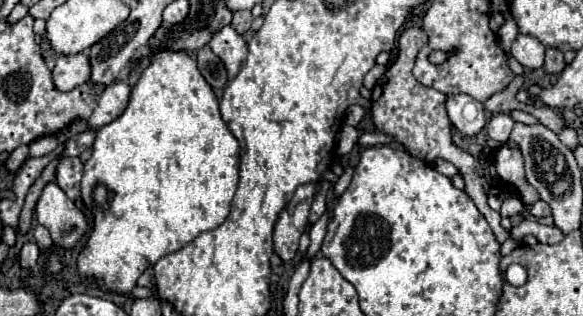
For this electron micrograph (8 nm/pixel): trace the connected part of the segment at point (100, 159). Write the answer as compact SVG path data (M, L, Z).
M156 50L148 68L132 88L126 110L96 134L92 156L84 164L82 200L94 214L94 230L88 246L78 256L80 274L98 278L106 288L130 293L136 298L154 294L138 288L138 276L158 262L158 258L176 252L200 232L212 230L224 222L238 184L240 146L222 122L218 100L210 84L200 74L196 60L186 50Z

